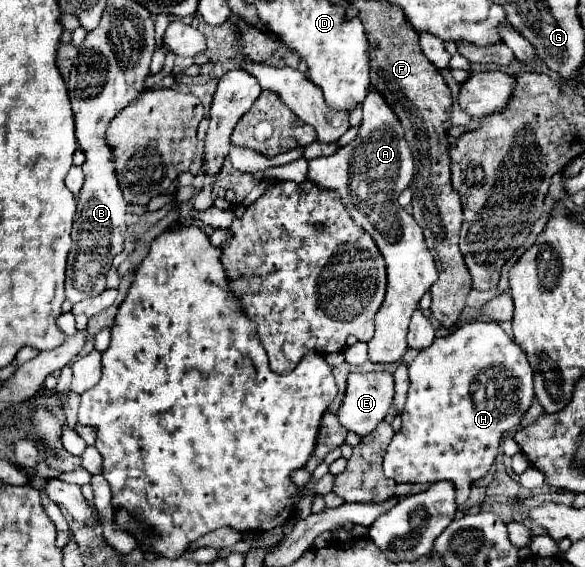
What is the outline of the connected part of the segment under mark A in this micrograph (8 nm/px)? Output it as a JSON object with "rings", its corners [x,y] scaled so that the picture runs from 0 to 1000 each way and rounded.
{"rings":[[[638,153],[621,175],[621,210],[610,242],[576,263],[562,277],[542,277],[528,284],[528,316],[559,333],[573,333],[607,397],[634,411],[648,446],[662,471],[662,517],[658,531],[641,556],[641,591],[627,605],[631,633],[638,640],[675,640],[696,619],[696,577],[699,563],[726,513],[747,492],[744,457],[726,432],[723,407],[713,390],[679,358],[685,337],[692,337],[706,316],[706,277],[696,263],[689,220],[679,213],[672,192],[662,185],[658,171]]]}

